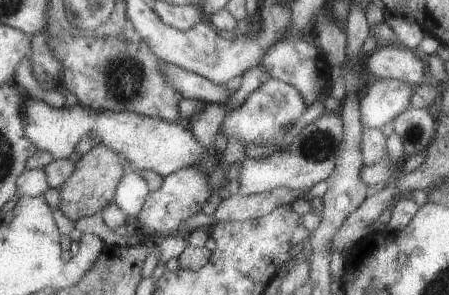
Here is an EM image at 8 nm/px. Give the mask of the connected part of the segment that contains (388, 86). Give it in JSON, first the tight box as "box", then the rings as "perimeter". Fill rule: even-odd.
{"box":[358,79,416,129],"perimeter":[[[378,79],[368,88],[368,92],[358,103],[359,117],[363,128],[375,129],[384,126],[386,123],[392,123],[395,116],[410,106],[410,98],[415,93],[416,87],[416,85],[400,79]]]}

